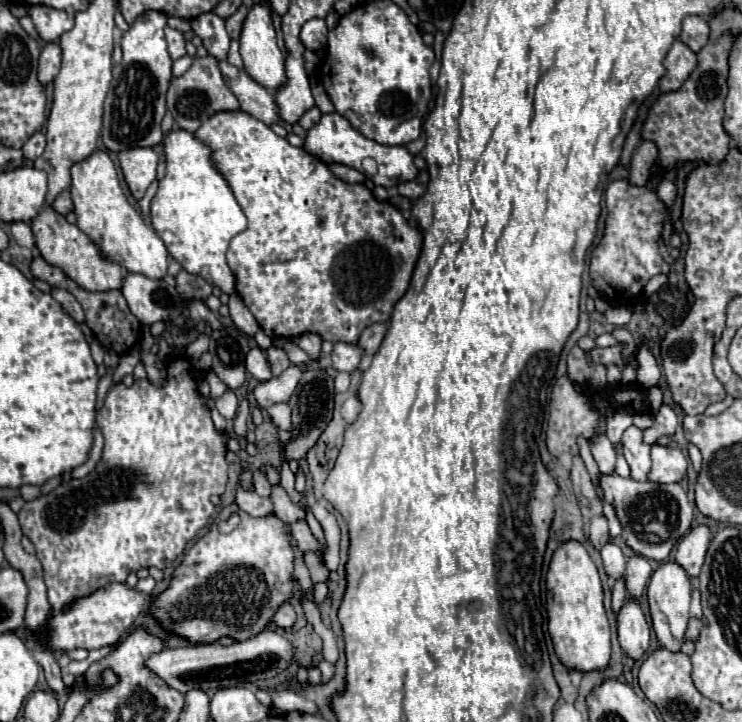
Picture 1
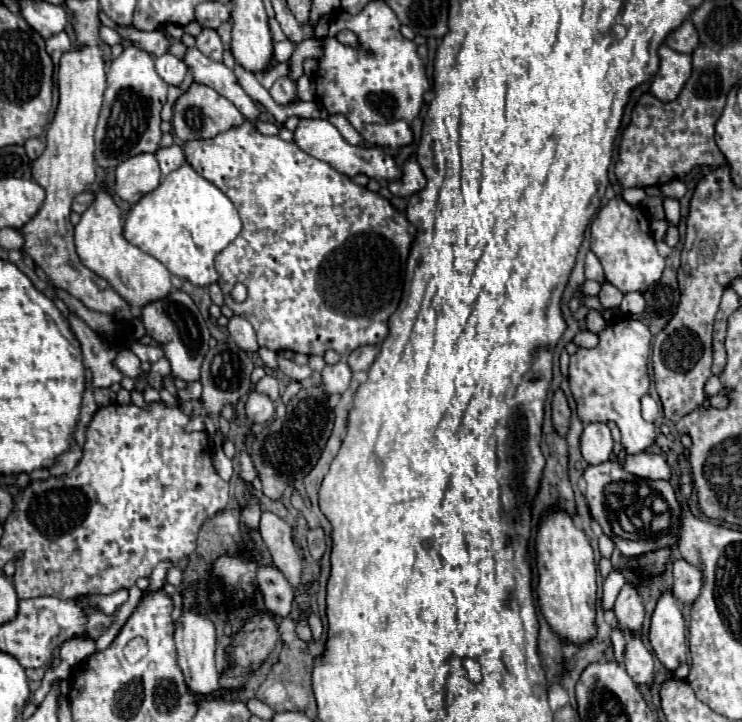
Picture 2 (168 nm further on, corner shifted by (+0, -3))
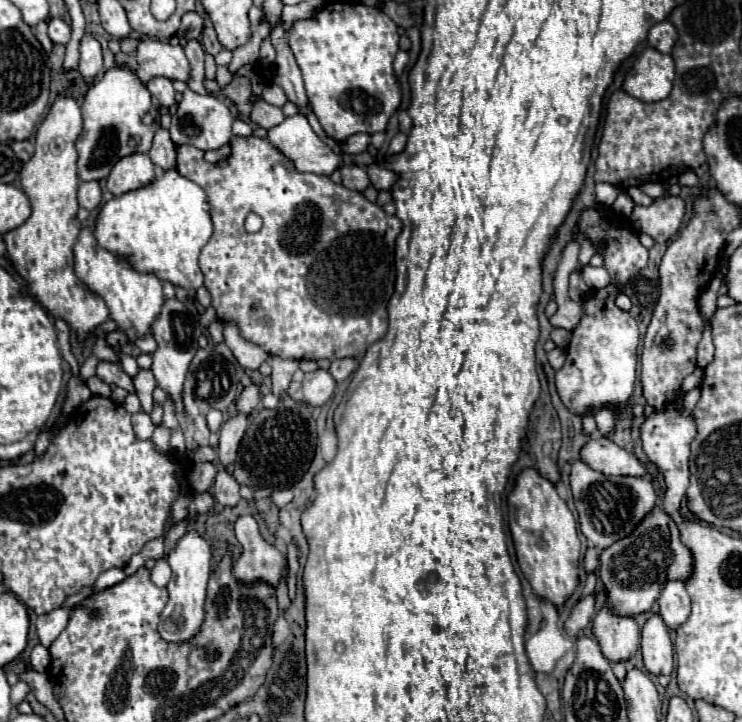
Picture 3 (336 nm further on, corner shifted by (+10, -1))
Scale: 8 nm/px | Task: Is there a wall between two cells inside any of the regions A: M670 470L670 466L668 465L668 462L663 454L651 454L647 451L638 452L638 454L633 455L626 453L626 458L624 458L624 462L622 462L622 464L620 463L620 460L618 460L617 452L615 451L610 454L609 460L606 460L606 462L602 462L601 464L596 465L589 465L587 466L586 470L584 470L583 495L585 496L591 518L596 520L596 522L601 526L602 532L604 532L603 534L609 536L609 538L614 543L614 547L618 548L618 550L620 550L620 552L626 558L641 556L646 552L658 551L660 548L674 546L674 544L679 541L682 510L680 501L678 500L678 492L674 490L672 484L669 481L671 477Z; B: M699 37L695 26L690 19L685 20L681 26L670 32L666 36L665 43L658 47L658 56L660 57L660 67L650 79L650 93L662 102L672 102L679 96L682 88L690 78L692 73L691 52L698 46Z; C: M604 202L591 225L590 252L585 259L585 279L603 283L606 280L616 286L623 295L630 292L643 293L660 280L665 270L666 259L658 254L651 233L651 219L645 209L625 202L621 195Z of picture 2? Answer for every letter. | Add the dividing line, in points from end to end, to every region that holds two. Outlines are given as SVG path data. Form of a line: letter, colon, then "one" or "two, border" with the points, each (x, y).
A: two, border (609, 460), (634, 475), (648, 479), (668, 480)
B: two, border (664, 43), (671, 49), (690, 55)
C: two, border (590, 251), (599, 261), (606, 279)

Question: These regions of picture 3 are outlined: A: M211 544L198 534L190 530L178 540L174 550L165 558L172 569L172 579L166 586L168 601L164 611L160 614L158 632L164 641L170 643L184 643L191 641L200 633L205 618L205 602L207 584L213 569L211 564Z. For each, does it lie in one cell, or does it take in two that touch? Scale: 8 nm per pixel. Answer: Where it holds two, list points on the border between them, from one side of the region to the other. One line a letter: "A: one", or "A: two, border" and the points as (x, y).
A: one

